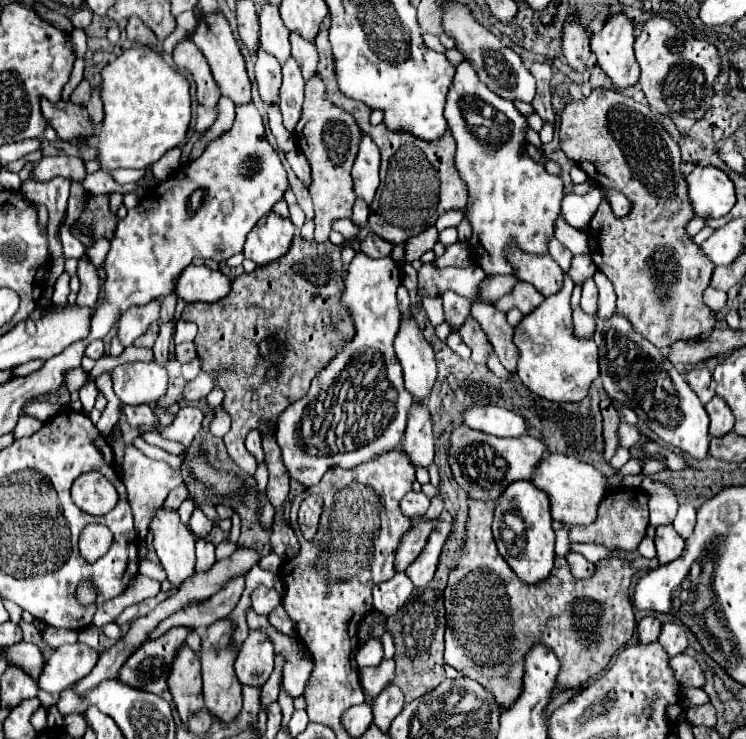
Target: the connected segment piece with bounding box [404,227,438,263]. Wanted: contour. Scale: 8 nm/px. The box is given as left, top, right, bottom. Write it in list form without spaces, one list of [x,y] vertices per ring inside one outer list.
[[[428,227],[424,233],[408,239],[404,243],[404,255],[406,255],[406,263],[412,263],[416,259],[420,259],[426,251],[430,251],[434,245],[438,243],[438,229],[436,227]]]

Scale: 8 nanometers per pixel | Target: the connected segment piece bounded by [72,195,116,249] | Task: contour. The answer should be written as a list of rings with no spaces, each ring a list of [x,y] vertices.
[[[96,195],[96,197],[90,197],[88,205],[86,205],[86,211],[82,213],[80,221],[76,225],[90,225],[94,235],[92,237],[86,237],[82,233],[78,233],[76,229],[72,229],[72,235],[76,239],[80,239],[84,243],[84,247],[92,247],[92,243],[100,237],[108,237],[112,239],[114,237],[114,229],[116,229],[116,215],[108,209],[108,197],[106,195]]]

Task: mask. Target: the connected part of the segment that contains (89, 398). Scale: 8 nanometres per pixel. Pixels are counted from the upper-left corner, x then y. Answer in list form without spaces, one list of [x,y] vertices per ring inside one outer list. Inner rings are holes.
[[[86,381],[86,385],[82,385],[82,389],[79,391],[79,399],[85,411],[90,412],[94,409],[96,397],[98,397],[98,389],[96,389],[94,381]]]

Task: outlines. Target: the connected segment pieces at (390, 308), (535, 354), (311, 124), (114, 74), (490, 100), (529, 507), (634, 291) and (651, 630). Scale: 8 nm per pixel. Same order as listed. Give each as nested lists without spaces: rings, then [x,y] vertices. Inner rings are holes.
[[[358,251],[348,265],[344,283],[346,289],[342,303],[350,309],[352,319],[356,321],[356,337],[324,367],[322,373],[314,377],[308,395],[286,407],[276,425],[276,439],[282,449],[284,465],[290,477],[304,487],[316,485],[330,467],[336,467],[340,463],[350,463],[350,467],[356,467],[384,451],[400,447],[400,439],[404,437],[406,429],[406,415],[412,405],[412,395],[404,391],[402,367],[392,347],[400,325],[396,289],[402,283],[402,267],[394,259],[370,259],[368,255]]]
[[[564,273],[564,283],[556,295],[544,299],[530,315],[522,319],[522,325],[514,331],[514,343],[520,349],[518,377],[534,393],[552,401],[582,401],[588,395],[592,381],[600,375],[598,349],[588,337],[574,335],[570,293],[574,281]]]
[[[312,75],[312,79],[306,81],[306,97],[302,107],[302,117],[294,131],[296,147],[304,153],[312,167],[312,183],[308,187],[312,203],[314,203],[314,221],[316,221],[316,243],[328,241],[328,235],[332,231],[332,221],[344,219],[352,215],[354,205],[354,189],[352,189],[352,177],[350,169],[356,159],[358,143],[360,143],[360,127],[356,125],[354,117],[346,113],[344,109],[328,103],[324,99],[324,83],[318,75]]]
[[[126,49],[102,71],[104,121],[98,133],[98,159],[102,171],[118,167],[144,169],[154,165],[166,151],[178,147],[190,127],[190,81],[170,67],[154,49]]]
[[[462,61],[456,67],[456,75],[448,93],[444,117],[448,119],[448,127],[458,145],[456,167],[470,191],[466,217],[470,219],[472,229],[474,229],[472,239],[470,239],[474,261],[486,271],[486,275],[512,275],[514,269],[504,257],[504,247],[510,241],[516,241],[520,249],[528,253],[548,253],[548,239],[554,235],[554,221],[560,215],[560,199],[564,197],[562,181],[560,177],[550,175],[540,163],[532,161],[528,153],[524,151],[526,117],[518,113],[512,101],[502,99],[494,91],[490,91],[478,79],[472,65],[468,65],[466,61]]]
[[[532,481],[510,483],[504,489],[504,495],[496,499],[494,523],[492,523],[494,539],[500,555],[508,561],[512,571],[524,583],[538,583],[546,579],[554,565],[554,529],[550,517],[550,501],[544,491],[540,491]]]
[[[592,89],[588,97],[568,103],[560,115],[558,135],[566,157],[584,169],[592,181],[606,189],[618,189],[632,201],[632,211],[624,219],[618,219],[609,203],[602,201],[588,225],[590,257],[612,281],[618,295],[618,313],[628,315],[634,329],[658,349],[668,349],[678,339],[710,333],[716,325],[716,313],[704,305],[702,293],[710,285],[714,263],[686,233],[686,225],[694,217],[694,211],[686,193],[686,177],[680,171],[678,143],[664,131],[648,105],[636,103],[624,93],[612,89]]]
[[[644,617],[638,625],[638,637],[642,643],[652,643],[652,641],[658,641],[660,637],[660,629],[662,629],[662,623],[656,619],[656,617]]]

